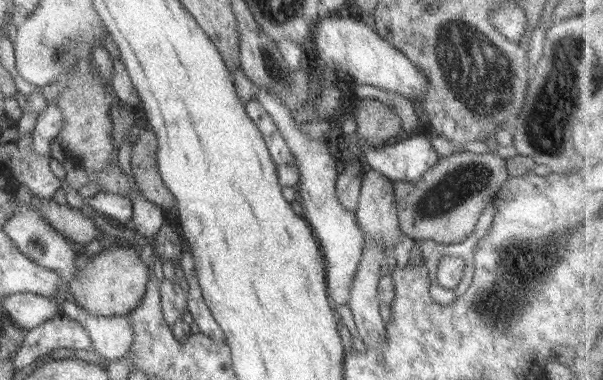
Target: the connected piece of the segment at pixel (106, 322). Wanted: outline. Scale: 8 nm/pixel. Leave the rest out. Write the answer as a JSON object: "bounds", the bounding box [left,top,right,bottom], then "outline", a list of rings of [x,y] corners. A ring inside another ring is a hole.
{"bounds":[62,297,132,361],"outline":[[[68,297],[62,303],[62,312],[80,322],[90,334],[92,348],[104,360],[118,361],[127,357],[132,341],[132,326],[127,317],[113,319],[110,316],[96,316],[87,311]]]}

